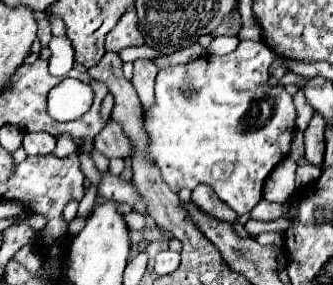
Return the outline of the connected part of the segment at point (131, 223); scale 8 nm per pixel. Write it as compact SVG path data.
M136 211L124 214L124 219L131 230L141 230L145 226L144 216Z

